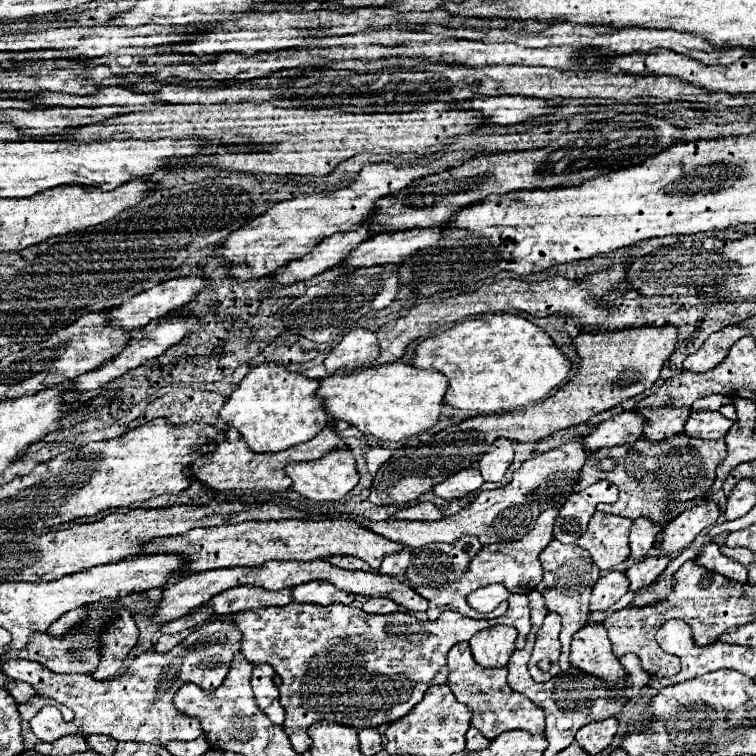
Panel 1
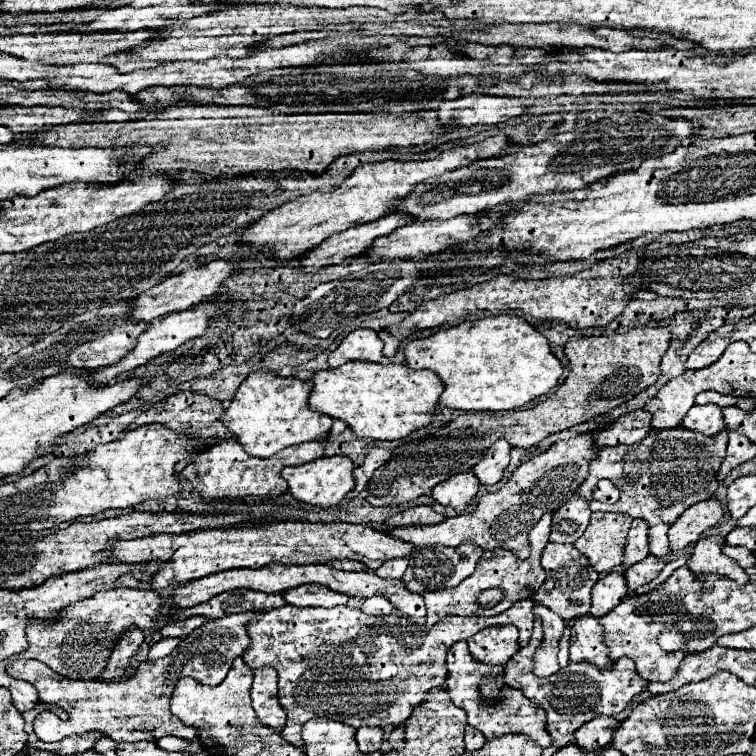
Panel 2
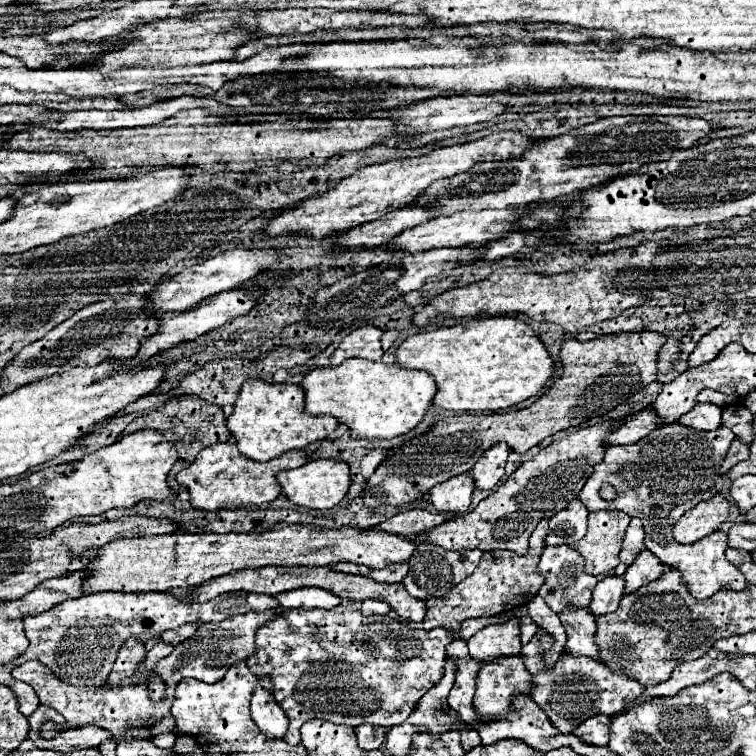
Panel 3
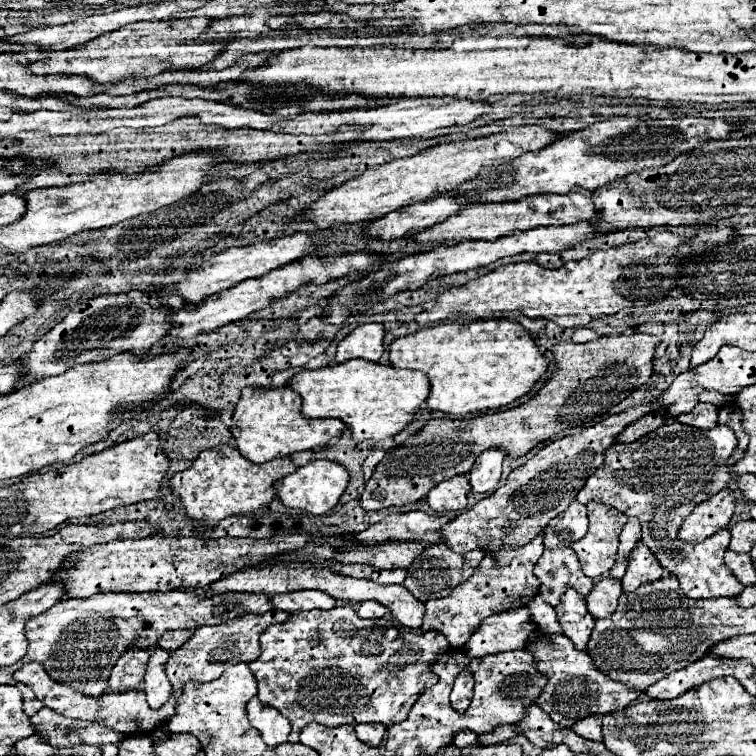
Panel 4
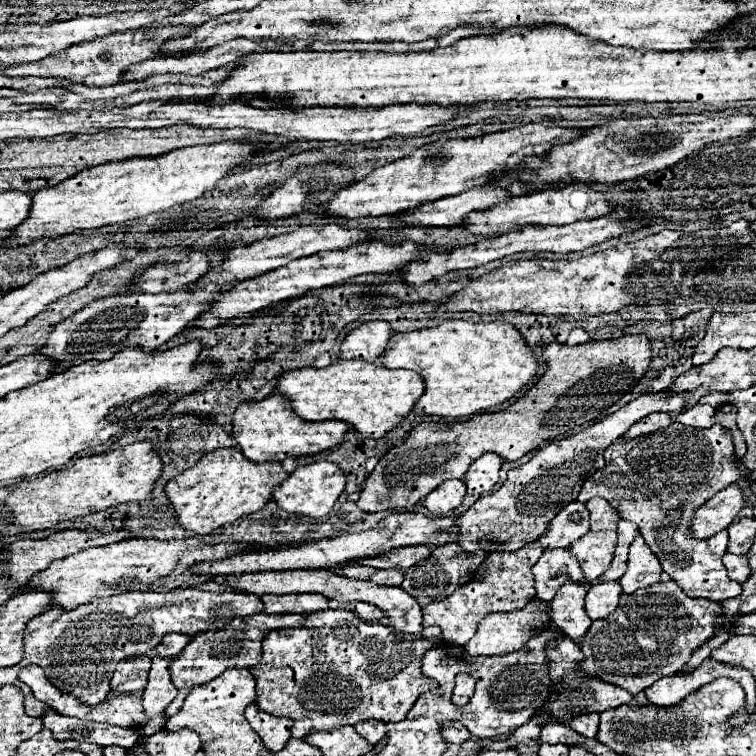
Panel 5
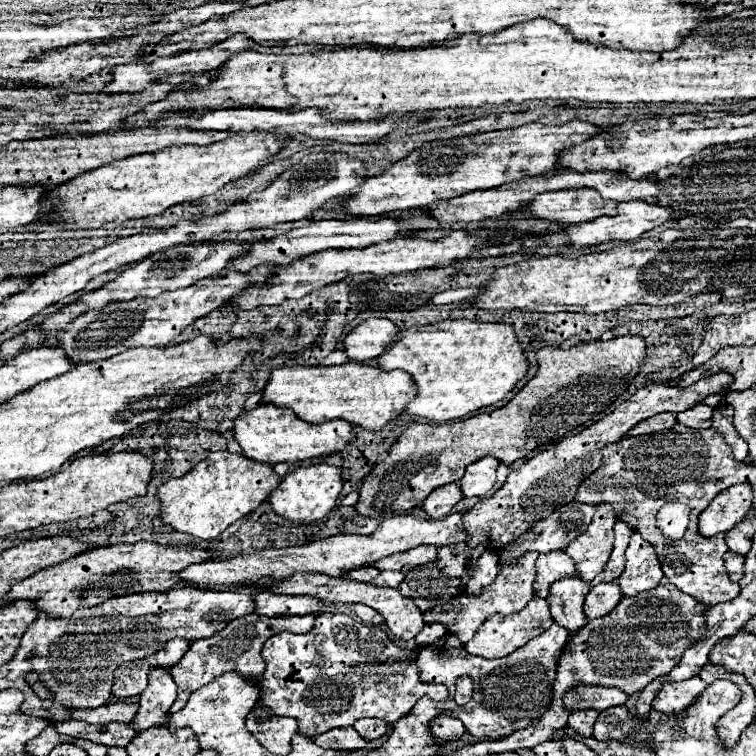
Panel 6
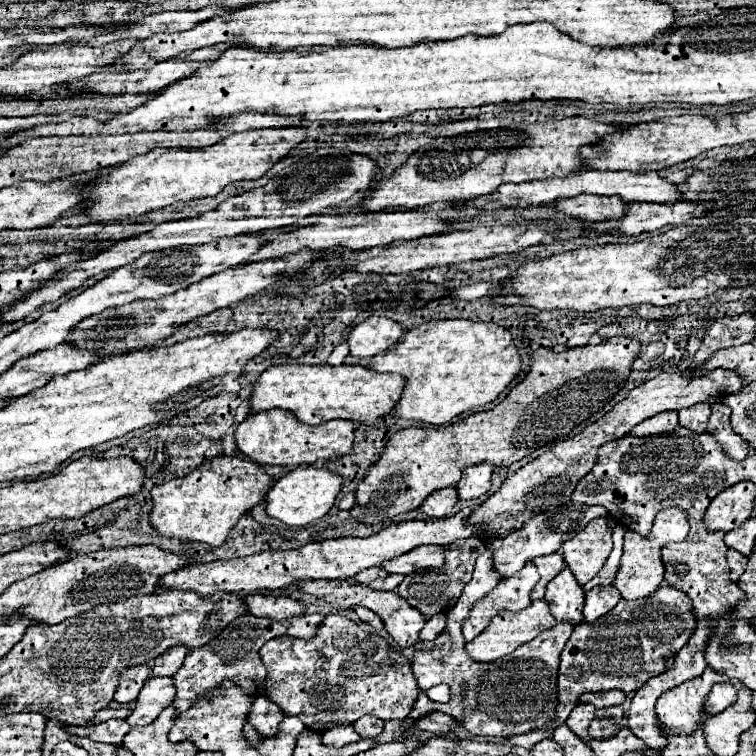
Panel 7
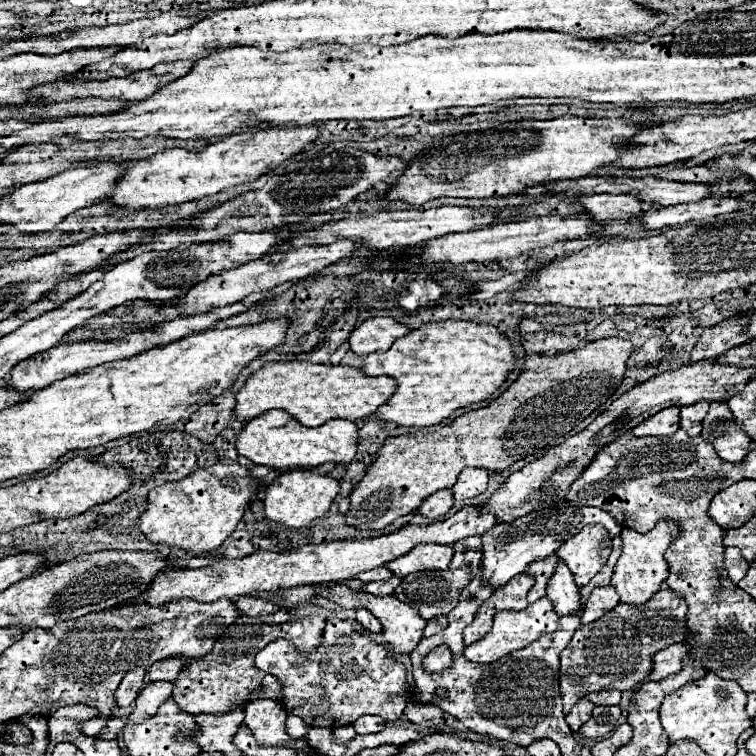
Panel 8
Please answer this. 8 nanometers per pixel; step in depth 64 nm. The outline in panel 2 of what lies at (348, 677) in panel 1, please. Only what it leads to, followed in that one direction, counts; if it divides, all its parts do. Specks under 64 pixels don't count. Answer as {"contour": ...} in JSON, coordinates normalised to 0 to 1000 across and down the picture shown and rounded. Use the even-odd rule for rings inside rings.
{"contour":[[[704,791],[651,817],[590,815],[571,831],[534,828],[519,815],[487,815],[463,802],[392,804],[378,799],[328,823],[333,849],[323,862],[323,876],[331,884],[360,881],[368,889],[368,923],[381,947],[373,974],[397,989],[394,966],[410,950],[437,950],[466,963],[532,958],[571,907],[587,905],[593,857],[653,825],[680,825],[688,833],[685,854],[693,857],[704,836]]]}

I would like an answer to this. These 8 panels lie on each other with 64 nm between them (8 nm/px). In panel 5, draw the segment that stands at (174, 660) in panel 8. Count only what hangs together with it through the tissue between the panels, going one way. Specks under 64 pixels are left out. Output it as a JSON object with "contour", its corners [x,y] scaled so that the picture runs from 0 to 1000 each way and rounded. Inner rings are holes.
{"contour":[[[222,839],[217,841],[217,847],[209,852],[209,865],[212,868],[222,868],[222,870],[230,870],[235,868],[243,854],[251,849],[251,841],[243,841],[243,839]]]}

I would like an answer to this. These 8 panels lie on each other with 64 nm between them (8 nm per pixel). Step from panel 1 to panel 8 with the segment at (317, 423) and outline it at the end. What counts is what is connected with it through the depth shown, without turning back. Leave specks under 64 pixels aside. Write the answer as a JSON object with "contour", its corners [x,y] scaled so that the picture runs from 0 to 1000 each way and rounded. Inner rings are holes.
{"contour":[[[360,542],[339,550],[320,563],[312,579],[312,595],[336,614],[352,614],[368,622],[376,619],[413,619],[429,611],[463,611],[471,603],[474,563],[463,556],[437,556],[421,566],[399,563],[381,545]]]}

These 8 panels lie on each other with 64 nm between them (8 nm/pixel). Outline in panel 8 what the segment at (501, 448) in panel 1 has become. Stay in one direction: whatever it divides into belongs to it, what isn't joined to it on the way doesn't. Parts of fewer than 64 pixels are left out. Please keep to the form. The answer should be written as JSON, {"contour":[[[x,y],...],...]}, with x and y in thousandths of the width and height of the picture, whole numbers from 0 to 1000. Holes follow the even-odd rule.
{"contour":[[[614,619],[603,643],[598,646],[601,659],[608,664],[638,653],[646,646],[646,627],[648,624],[643,619]]]}

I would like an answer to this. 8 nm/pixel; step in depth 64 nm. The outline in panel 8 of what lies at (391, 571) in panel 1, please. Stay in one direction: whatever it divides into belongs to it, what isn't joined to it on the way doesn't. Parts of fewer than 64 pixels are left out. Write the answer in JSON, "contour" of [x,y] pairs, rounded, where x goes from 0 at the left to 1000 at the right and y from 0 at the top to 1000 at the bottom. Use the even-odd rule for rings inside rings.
{"contour":[[[519,762],[516,767],[508,767],[508,770],[487,770],[481,775],[481,780],[489,786],[497,786],[497,788],[511,788],[511,786],[519,786],[524,780],[529,767],[532,767],[529,762]]]}

